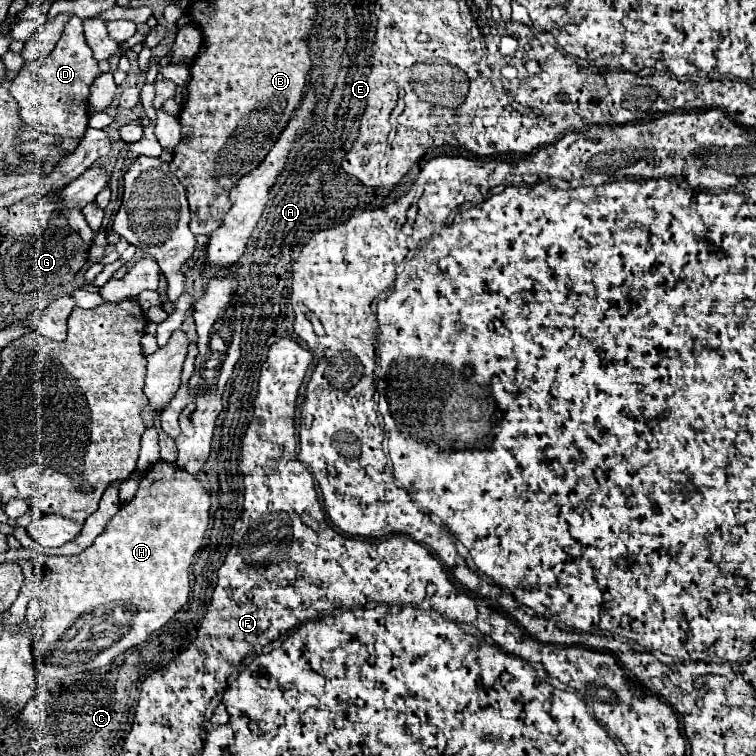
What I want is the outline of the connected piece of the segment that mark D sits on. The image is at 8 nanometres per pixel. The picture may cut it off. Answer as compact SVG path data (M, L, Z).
M71 16L53 52L43 60L23 66L19 76L9 84L9 94L19 104L19 116L23 122L45 134L71 136L75 140L81 140L87 128L89 86L97 74L101 72L91 48L85 42L83 22L81 18Z

